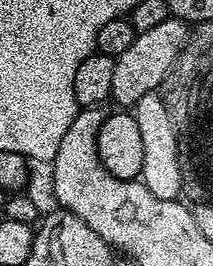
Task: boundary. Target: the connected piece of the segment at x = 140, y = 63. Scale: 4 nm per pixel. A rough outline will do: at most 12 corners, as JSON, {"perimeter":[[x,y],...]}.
{"perimeter":[[191,27],[135,33],[114,59],[111,99],[133,108],[161,87]]}

